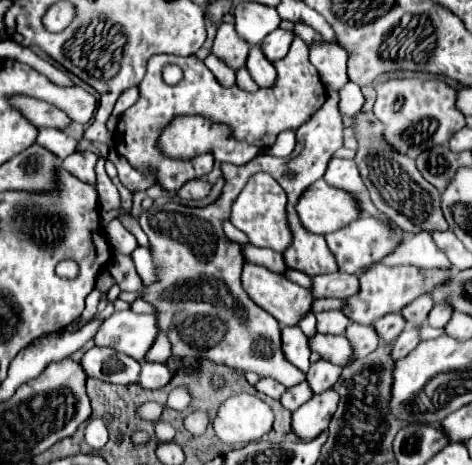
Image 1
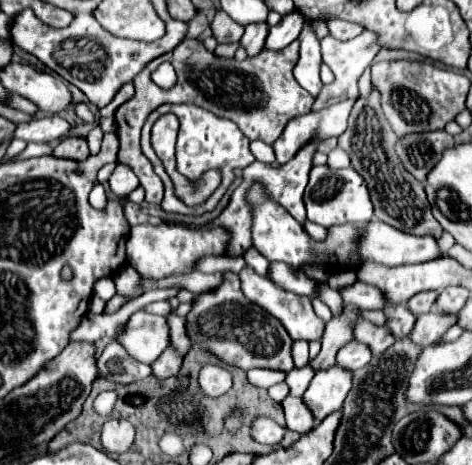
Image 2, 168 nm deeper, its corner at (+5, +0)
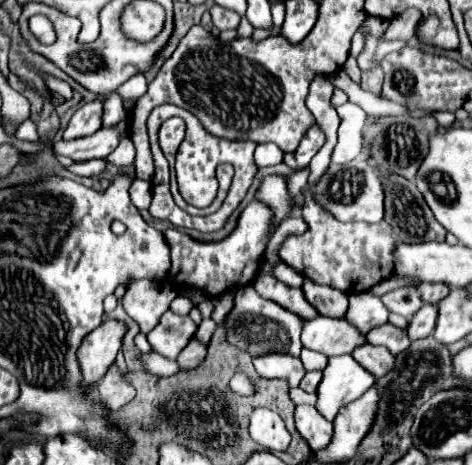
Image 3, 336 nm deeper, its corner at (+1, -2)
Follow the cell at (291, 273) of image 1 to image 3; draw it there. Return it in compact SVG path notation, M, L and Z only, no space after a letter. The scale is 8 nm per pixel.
M383 324L383 326L377 326L377 328L369 330L367 332L367 342L385 346L391 354L399 354L399 352L407 350L409 344L411 344L407 332L393 326L393 324Z

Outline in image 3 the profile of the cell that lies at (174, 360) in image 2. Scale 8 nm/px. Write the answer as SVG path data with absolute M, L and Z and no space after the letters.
M191 340L183 348L183 352L177 356L177 364L179 364L181 370L191 370L191 368L195 368L195 366L199 366L203 362L205 354L207 354L207 346L197 342L197 340Z

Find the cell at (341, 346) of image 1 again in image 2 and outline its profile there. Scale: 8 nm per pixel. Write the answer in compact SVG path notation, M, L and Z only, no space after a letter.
M349 342L347 346L343 346L343 350L339 350L337 354L337 364L349 370L359 370L363 366L367 366L371 360L371 350L367 344L361 342Z

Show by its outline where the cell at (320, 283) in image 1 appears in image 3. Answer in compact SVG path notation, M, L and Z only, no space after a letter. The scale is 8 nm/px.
M395 288L387 294L383 294L381 300L383 300L383 304L387 304L387 310L401 314L405 318L411 318L423 306L421 296L415 288Z

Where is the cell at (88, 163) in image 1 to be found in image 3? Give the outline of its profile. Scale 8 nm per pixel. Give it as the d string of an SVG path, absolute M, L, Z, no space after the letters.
M93 100L81 106L73 114L67 130L63 132L63 140L77 140L77 138L95 134L101 128L101 106L103 106L103 100Z

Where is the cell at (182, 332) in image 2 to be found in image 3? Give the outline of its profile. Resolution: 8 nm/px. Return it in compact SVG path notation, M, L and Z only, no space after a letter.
M209 318L209 320L203 320L199 326L197 326L197 332L195 332L195 340L203 340L203 344L207 344L209 340L211 340L211 334L213 334L213 330L217 328L217 324Z

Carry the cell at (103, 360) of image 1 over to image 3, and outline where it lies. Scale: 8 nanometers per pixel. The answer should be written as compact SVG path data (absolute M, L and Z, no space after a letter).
M147 352L147 354L139 354L139 362L141 362L141 368L145 372L151 372L153 376L171 376L175 374L179 368L177 368L177 362L175 360L167 360L155 352Z

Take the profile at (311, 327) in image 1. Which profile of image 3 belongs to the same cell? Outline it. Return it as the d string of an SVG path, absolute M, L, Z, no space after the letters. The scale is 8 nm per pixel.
M331 356L327 368L323 368L323 378L317 388L315 408L327 418L333 420L337 410L355 398L363 396L375 378L365 372L351 356Z

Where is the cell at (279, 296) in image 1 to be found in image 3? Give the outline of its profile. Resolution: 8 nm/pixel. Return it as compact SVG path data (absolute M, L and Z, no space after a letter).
M317 316L303 320L301 342L305 348L321 352L325 356L349 354L355 346L365 342L365 336L357 332L347 320L331 320L327 316Z

